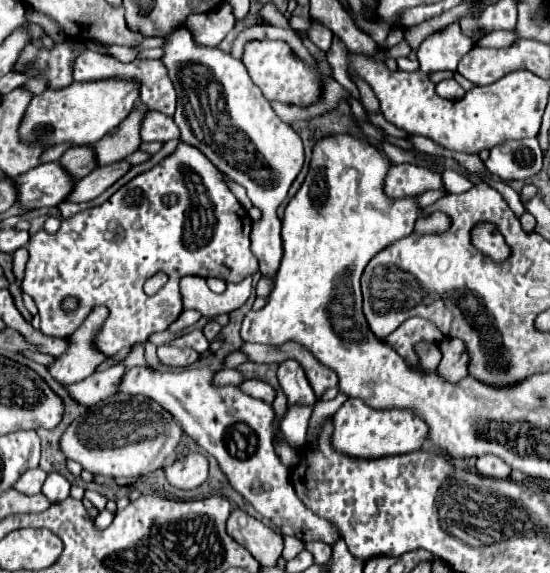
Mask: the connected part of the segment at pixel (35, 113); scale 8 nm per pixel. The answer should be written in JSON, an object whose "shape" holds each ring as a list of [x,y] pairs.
{"shape":[[[104,78],[94,82],[72,82],[70,86],[58,90],[46,90],[44,94],[32,98],[20,124],[20,136],[26,142],[52,146],[60,142],[74,142],[76,146],[94,144],[130,114],[138,100],[138,88],[136,80]]]}

